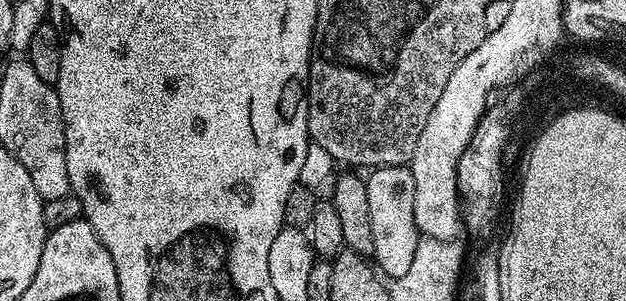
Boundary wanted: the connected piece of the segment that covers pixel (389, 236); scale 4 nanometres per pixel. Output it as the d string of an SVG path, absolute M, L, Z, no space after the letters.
M380 166L366 175L369 188L369 220L373 223L373 262L388 279L405 276L413 261L413 252L417 252L421 233L414 222L414 184L413 172L407 166Z

